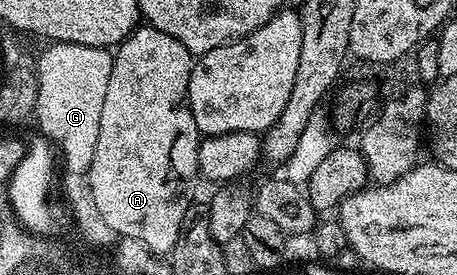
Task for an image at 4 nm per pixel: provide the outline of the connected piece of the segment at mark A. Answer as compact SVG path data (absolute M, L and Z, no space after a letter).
M138 26L123 42L115 49L113 55L113 69L110 72L110 82L107 83L106 98L103 99L102 114L99 115L97 156L95 168L92 170L92 184L95 188L96 203L99 204L100 212L104 219L112 227L122 232L133 234L133 238L142 242L151 252L157 254L171 253L174 242L178 242L178 230L182 226L182 218L186 218L186 210L194 202L192 196L196 192L196 180L200 176L198 166L198 150L200 149L201 134L194 122L194 114L187 106L188 83L192 73L194 57L192 53L178 42L178 38L170 38L170 34L162 34L162 30L151 26Z

